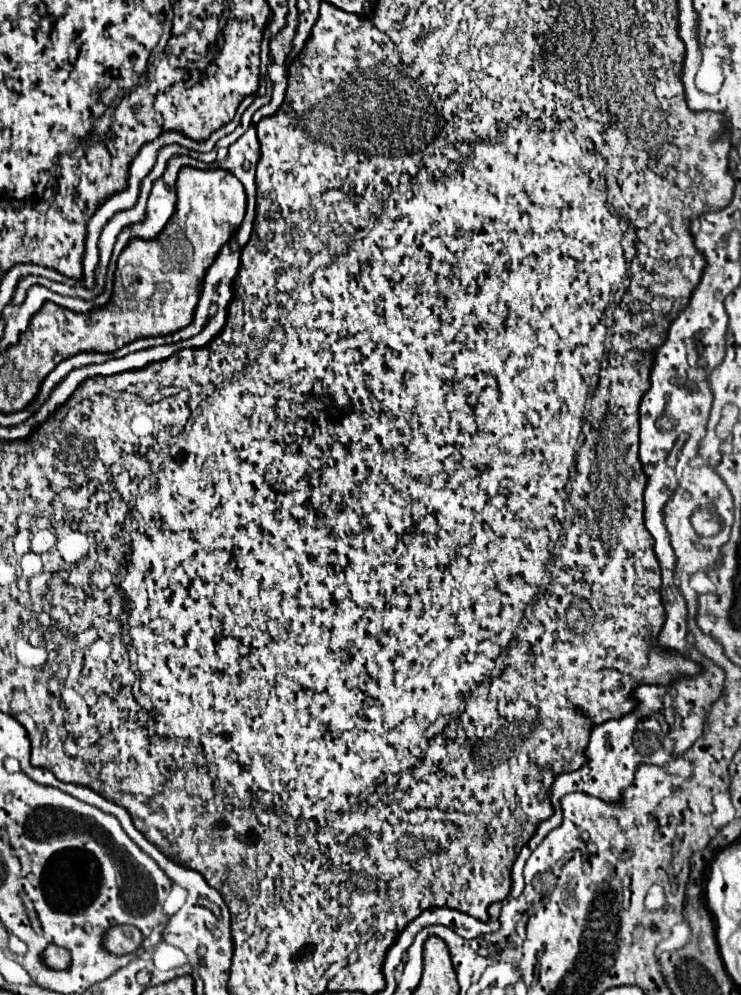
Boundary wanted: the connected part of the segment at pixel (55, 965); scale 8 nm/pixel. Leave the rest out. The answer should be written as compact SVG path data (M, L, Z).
M48 945L46 951L42 953L44 961L52 969L66 969L70 965L70 951L58 945Z

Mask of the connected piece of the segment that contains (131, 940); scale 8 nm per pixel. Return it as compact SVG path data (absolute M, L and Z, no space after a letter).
M116 925L116 927L108 927L108 931L104 933L102 947L114 955L128 955L138 951L142 947L142 941L144 937L138 927Z

